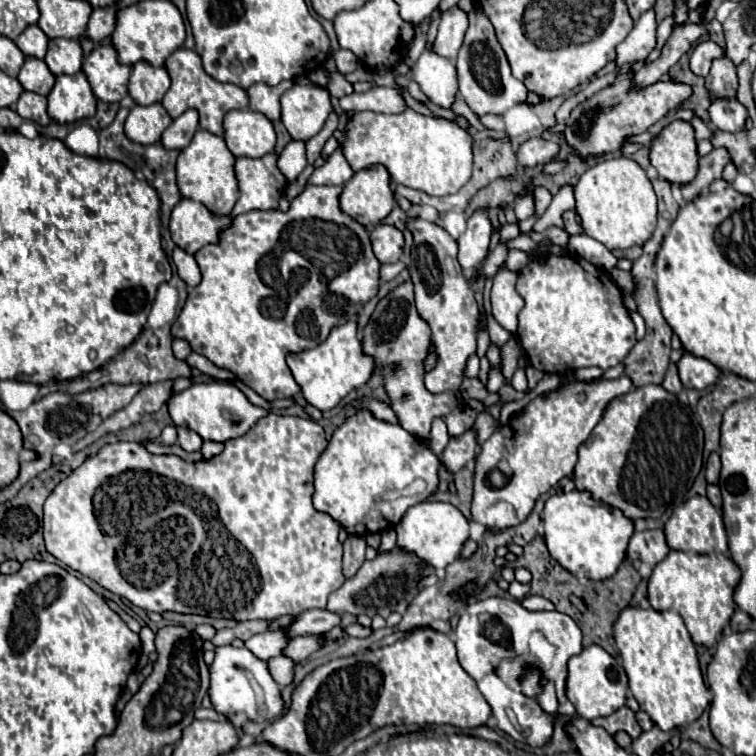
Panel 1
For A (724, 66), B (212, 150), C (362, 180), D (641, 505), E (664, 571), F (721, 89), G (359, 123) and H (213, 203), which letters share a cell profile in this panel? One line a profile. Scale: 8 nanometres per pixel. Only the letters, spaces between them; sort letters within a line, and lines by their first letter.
A F
B H
C
D
E
G

